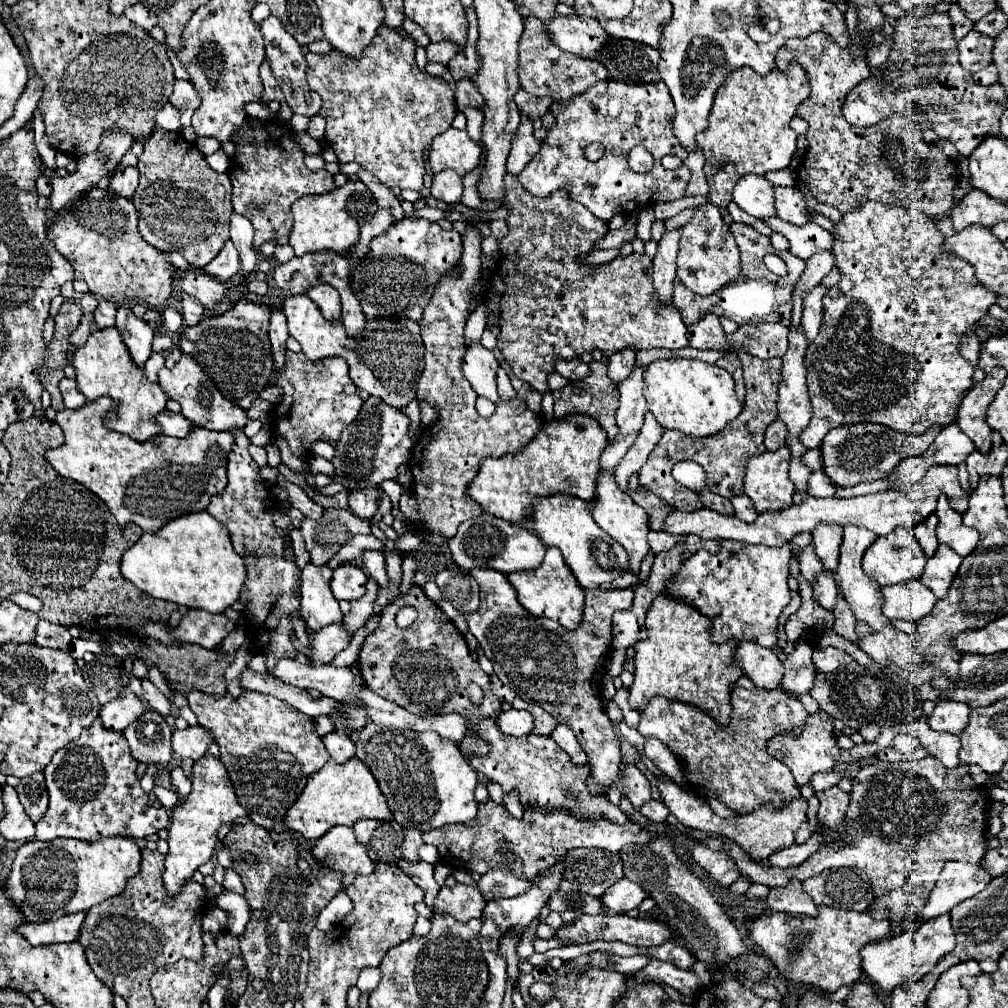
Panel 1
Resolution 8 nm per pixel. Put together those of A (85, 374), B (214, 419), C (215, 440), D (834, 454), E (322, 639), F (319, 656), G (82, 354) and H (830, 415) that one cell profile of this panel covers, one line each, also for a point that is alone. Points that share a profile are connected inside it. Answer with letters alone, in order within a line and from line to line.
A G
B
C
D
E F
H

